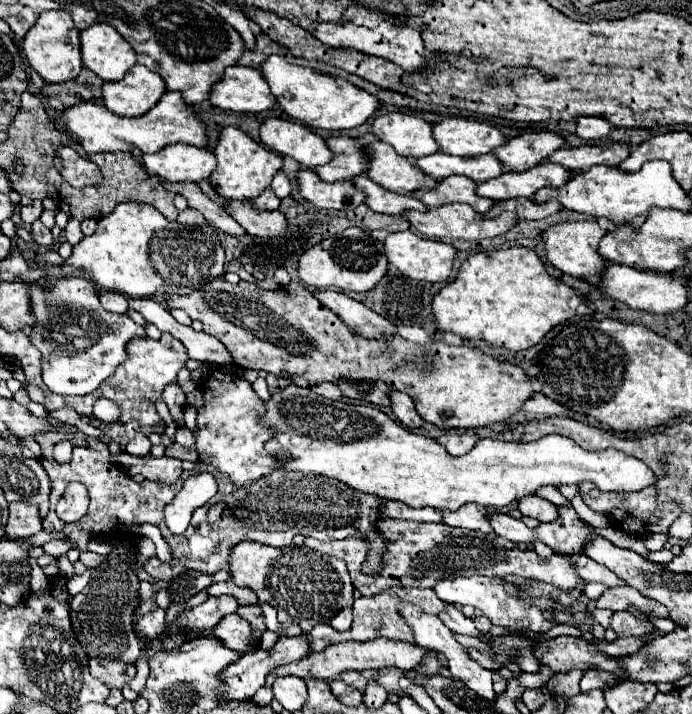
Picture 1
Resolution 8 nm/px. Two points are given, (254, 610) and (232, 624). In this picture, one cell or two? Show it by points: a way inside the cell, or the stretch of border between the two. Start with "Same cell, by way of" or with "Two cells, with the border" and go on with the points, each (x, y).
Two cells, with the border (237, 612), (243, 619), (245, 619), (245, 621), (248, 621), (254, 627), (254, 639)

